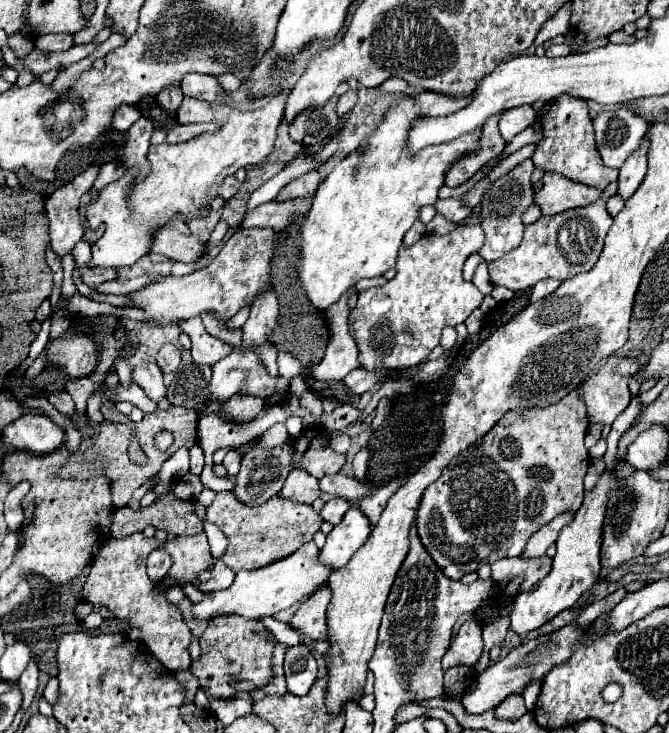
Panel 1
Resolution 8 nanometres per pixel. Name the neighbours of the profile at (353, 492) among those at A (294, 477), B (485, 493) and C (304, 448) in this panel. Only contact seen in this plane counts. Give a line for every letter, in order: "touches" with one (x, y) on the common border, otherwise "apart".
A: touches (318, 486)
B: apart
C: touches (329, 474)

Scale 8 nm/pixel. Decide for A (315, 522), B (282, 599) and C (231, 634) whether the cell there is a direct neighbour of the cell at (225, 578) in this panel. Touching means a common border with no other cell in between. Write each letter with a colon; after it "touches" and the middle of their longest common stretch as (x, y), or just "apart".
A: touches (228, 566)
B: touches (226, 587)
C: apart

